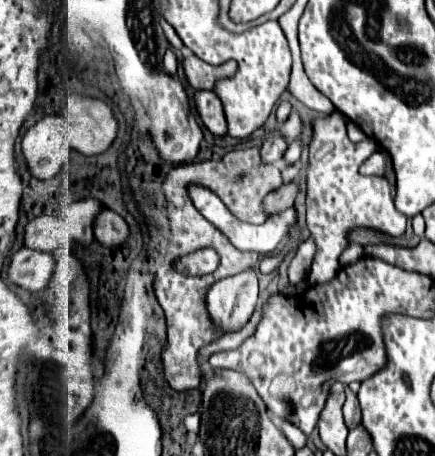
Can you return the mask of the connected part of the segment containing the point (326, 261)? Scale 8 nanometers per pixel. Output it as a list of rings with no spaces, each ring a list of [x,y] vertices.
[[[338,111],[312,121],[312,141],[308,145],[310,155],[306,167],[306,225],[316,243],[316,253],[308,273],[310,285],[326,283],[336,275],[340,269],[338,259],[348,247],[348,235],[352,229],[374,229],[392,237],[404,235],[406,217],[396,211],[388,181],[384,181],[384,177],[366,177],[358,171],[362,161],[374,153],[374,147],[376,143],[372,139],[354,145],[346,135],[344,117]]]

